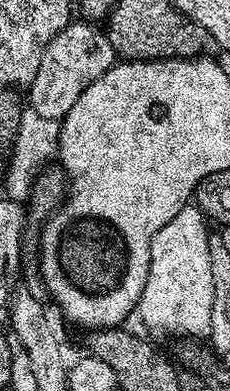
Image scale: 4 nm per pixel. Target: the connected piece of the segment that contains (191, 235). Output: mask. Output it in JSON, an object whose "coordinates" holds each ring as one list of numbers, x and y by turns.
{"coordinates":[[190,202,152,239,152,265,146,278,144,293,138,305,138,317,152,332,160,336,184,336,180,338,207,337,210,330,210,314,214,306,214,277,210,274,210,235,209,221,204,211]]}

